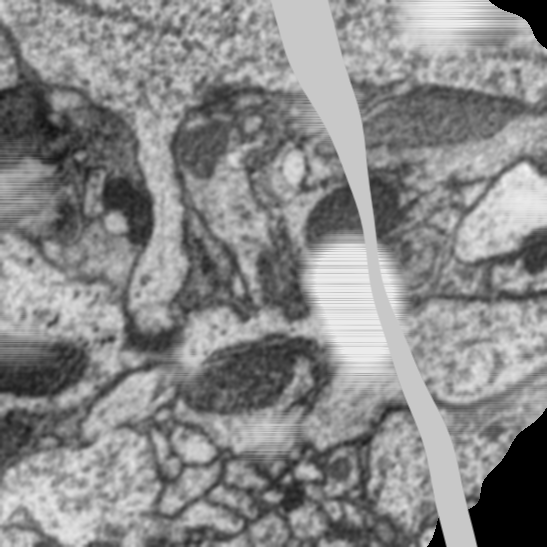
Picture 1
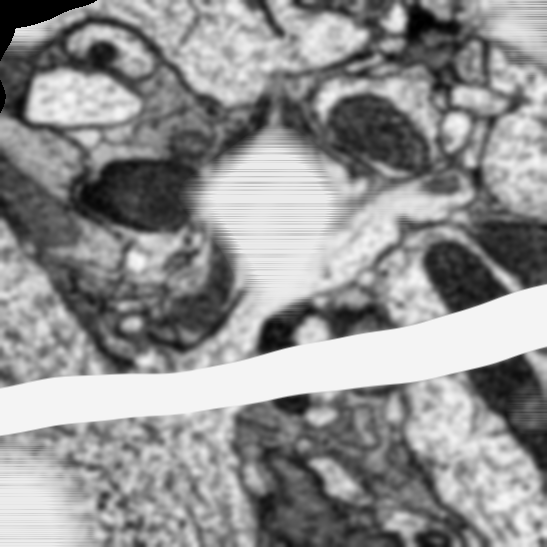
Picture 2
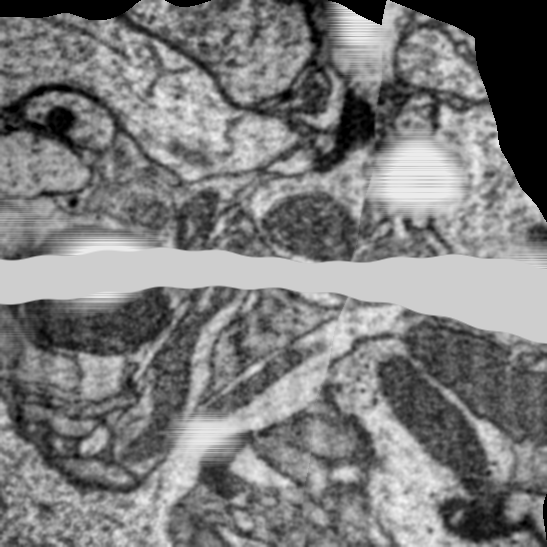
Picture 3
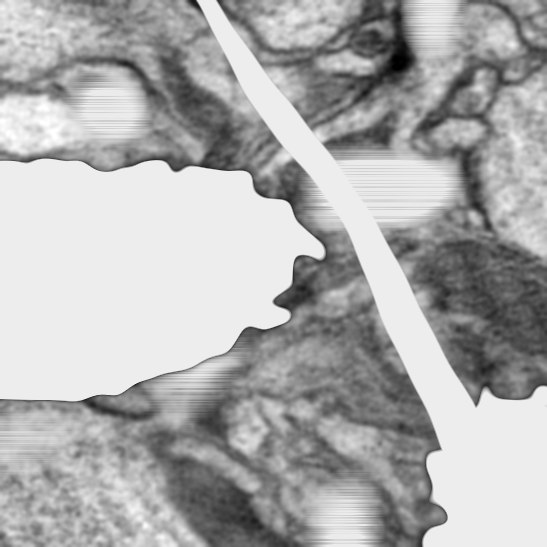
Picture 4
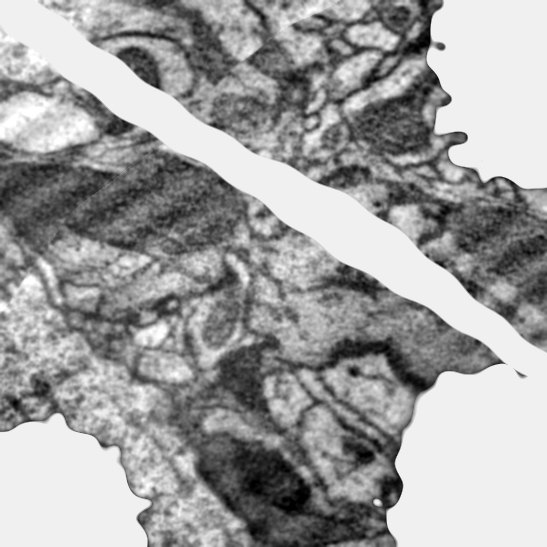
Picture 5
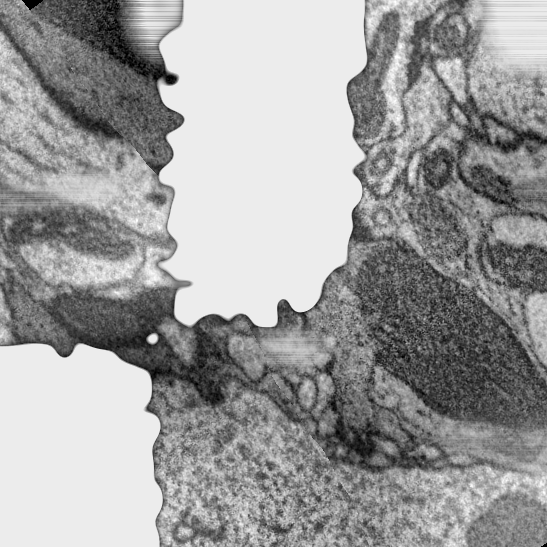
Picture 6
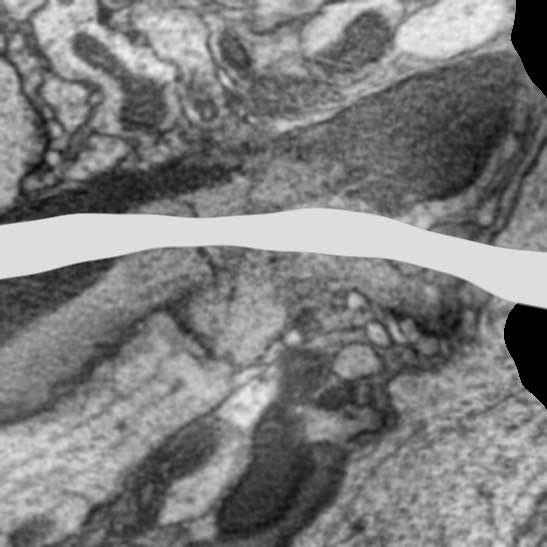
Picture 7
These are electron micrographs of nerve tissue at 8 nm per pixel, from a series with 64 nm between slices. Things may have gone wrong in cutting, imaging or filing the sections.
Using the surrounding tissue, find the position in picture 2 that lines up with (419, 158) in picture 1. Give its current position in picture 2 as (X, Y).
(72, 194)

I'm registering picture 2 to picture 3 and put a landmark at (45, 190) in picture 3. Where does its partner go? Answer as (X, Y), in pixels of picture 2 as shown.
(90, 119)

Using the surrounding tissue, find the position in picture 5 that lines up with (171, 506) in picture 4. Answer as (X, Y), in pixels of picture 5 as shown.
(208, 482)

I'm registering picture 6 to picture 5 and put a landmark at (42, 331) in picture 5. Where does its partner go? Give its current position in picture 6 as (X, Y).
(363, 488)

